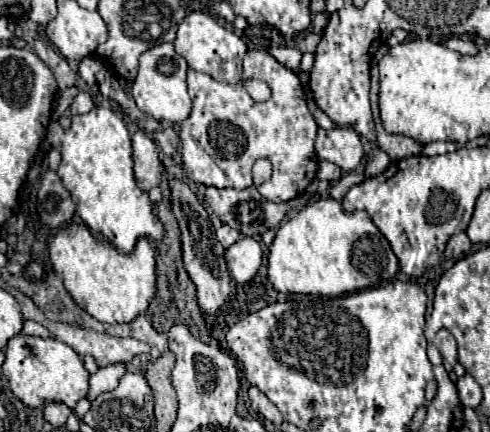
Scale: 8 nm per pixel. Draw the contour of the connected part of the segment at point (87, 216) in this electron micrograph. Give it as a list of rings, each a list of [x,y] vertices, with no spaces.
[[[94,107],[84,115],[72,117],[70,129],[62,129],[58,121],[52,121],[46,139],[62,153],[58,175],[72,193],[78,215],[88,227],[102,233],[124,253],[130,253],[140,237],[160,241],[166,235],[164,225],[154,215],[148,191],[142,191],[134,179],[130,133],[122,117],[108,107]]]

